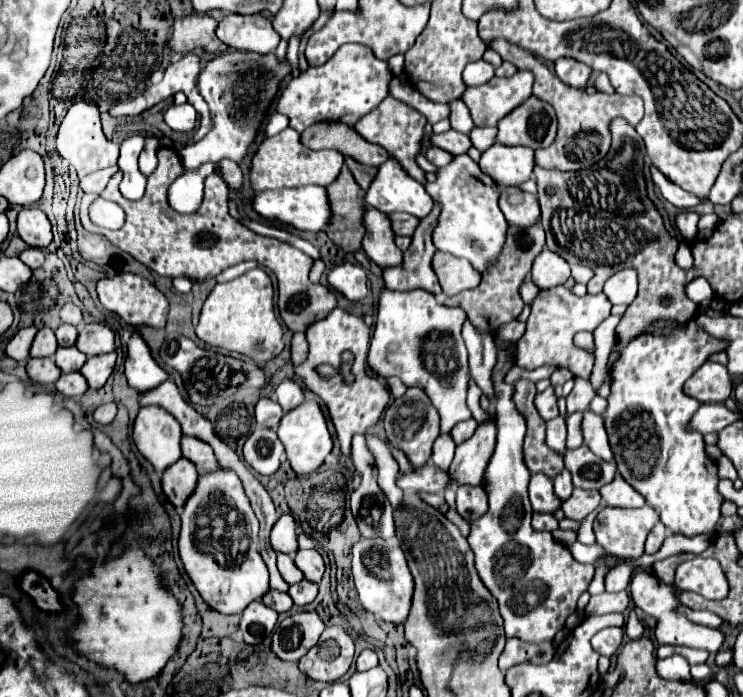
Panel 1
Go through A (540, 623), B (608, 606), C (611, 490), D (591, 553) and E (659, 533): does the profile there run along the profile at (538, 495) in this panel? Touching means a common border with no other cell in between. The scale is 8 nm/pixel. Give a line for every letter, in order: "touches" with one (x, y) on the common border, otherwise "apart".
A: touches (528, 494)
B: apart
C: apart
D: apart
E: apart

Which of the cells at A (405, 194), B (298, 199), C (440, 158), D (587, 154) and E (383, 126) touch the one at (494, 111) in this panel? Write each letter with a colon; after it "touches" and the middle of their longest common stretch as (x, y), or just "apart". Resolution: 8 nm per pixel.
A: apart
B: apart
C: apart
D: touches (532, 77)
E: apart

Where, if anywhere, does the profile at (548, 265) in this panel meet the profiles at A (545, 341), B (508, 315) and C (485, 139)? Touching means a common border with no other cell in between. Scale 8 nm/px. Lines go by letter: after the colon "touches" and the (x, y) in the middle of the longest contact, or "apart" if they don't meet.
A: touches (554, 286)
B: touches (535, 258)
C: apart

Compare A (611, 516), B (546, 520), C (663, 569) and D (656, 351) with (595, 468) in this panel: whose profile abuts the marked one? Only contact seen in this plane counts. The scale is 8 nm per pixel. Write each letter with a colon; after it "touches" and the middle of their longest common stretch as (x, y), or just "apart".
A: apart
B: apart
C: apart
D: touches (616, 466)

